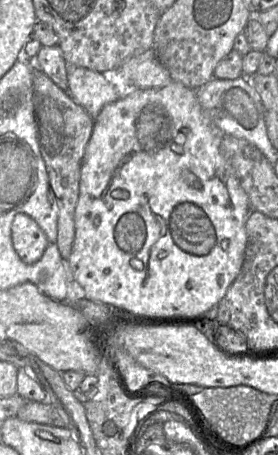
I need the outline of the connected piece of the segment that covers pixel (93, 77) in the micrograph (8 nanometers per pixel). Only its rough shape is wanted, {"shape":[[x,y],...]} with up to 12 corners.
{"shape":[[66,63],[68,94],[95,119],[120,92],[105,73]]}

